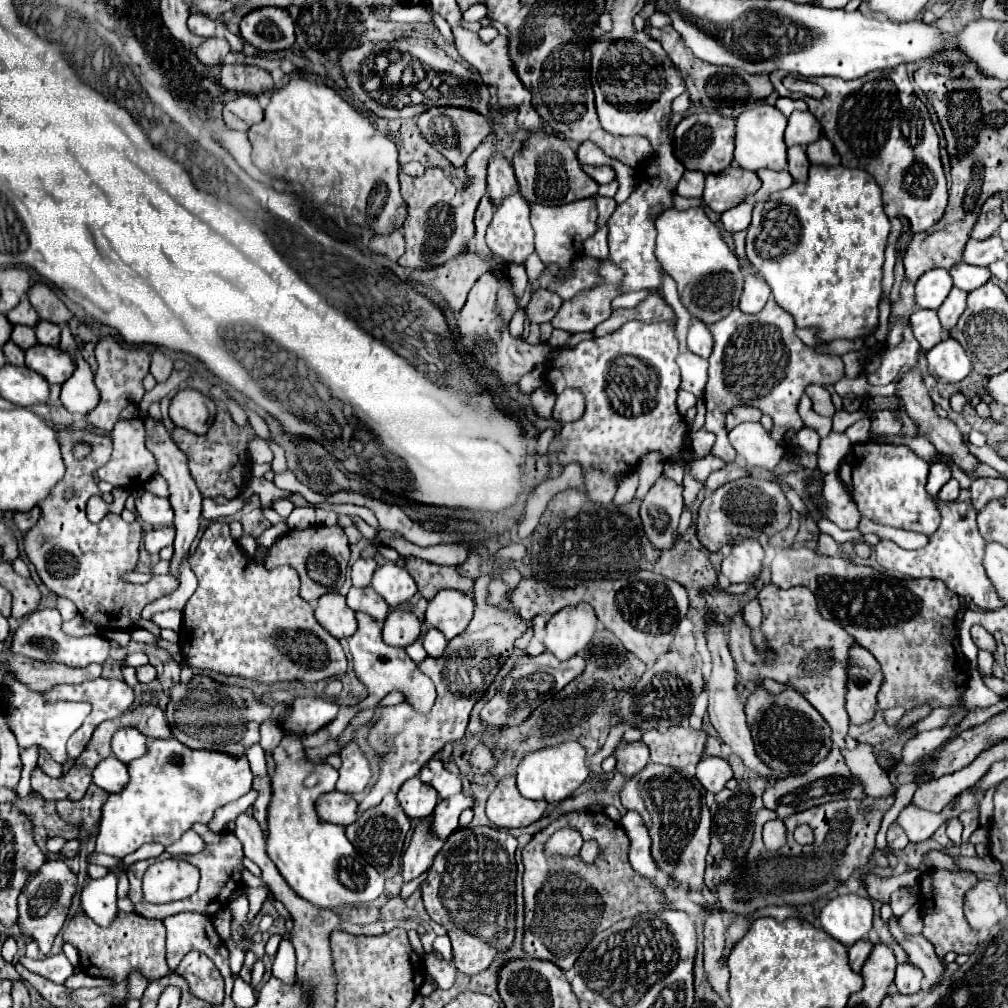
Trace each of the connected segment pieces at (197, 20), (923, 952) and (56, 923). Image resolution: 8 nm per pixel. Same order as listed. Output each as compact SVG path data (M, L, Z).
M193 12L193 14L189 16L189 28L191 28L191 32L197 34L197 36L211 38L211 36L215 36L215 32L217 32L217 22L213 22L211 18L207 18L207 16L203 16L203 14Z
M891 916L889 920L889 932L891 936L901 944L901 948L905 950L905 954L909 956L909 962L919 966L927 978L927 984L933 986L941 980L941 972L943 972L943 964L937 958L933 944L923 936L923 934L915 934L909 936L901 930L899 926L899 916Z
M47 860L39 872L35 872L23 892L19 894L19 930L33 938L37 944L39 944L39 952L41 954L49 954L51 952L51 946L53 946L53 940L55 940L55 934L61 930L67 914L69 914L69 908L71 908L71 898L77 890L77 876L75 872L63 862L63 860Z

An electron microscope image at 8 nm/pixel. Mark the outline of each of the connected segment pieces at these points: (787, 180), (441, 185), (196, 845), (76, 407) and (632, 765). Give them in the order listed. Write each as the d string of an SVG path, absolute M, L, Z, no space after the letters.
M763 168L763 170L757 170L757 176L759 176L761 182L763 182L763 186L761 186L761 188L757 190L757 194L755 194L755 200L757 200L757 202L767 200L773 192L785 190L785 188L789 188L789 186L793 184L793 178L791 178L791 174L789 174L787 170L777 172L777 170L767 170L767 168Z
M489 134L471 152L467 168L469 172L467 190L457 190L453 182L449 182L439 168L427 168L423 176L399 174L403 186L401 194L409 204L409 218L403 226L407 248L405 254L399 258L399 266L405 266L407 270L435 270L467 250L475 232L473 214L481 196L485 194L485 170L493 150L495 150L495 136Z
M189 830L189 832L183 834L175 844L168 846L166 851L171 852L171 854L181 854L181 852L191 854L191 852L199 852L199 850L203 850L203 846L205 846L203 838L201 838L195 830Z
M67 324L61 326L61 344L59 344L59 348L63 348L63 352L67 352L75 362L73 376L63 384L61 402L71 414L87 416L99 404L99 390L93 382L93 372L91 372L89 364L83 360L79 348L75 344L75 338L71 336Z
M621 740L615 748L617 770L631 778L635 772L641 772L649 762L649 748L643 742L625 742Z

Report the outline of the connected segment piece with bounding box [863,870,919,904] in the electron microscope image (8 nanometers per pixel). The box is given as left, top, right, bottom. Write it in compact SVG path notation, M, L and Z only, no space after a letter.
M917 870L905 872L901 876L891 876L891 878L881 878L881 876L869 872L863 876L863 886L865 886L869 898L879 900L881 904L889 904L889 896L893 890L901 888L903 884L917 884L917 878L919 878Z

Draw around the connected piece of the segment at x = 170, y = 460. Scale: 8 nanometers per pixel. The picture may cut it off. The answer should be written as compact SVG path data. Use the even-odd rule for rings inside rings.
M139 412L145 428L147 428L147 448L153 452L155 460L157 460L157 466L159 466L159 474L167 480L169 484L169 502L175 510L175 528L177 528L177 536L175 536L175 556L173 556L173 562L171 562L171 574L177 576L177 566L181 562L181 558L189 552L190 546L193 542L193 538L197 536L199 532L199 518L201 518L201 494L195 486L195 480L191 478L191 472L189 472L189 466L187 466L187 456L179 450L179 446L171 440L167 428L163 426L163 422L159 420L153 420L147 412Z

